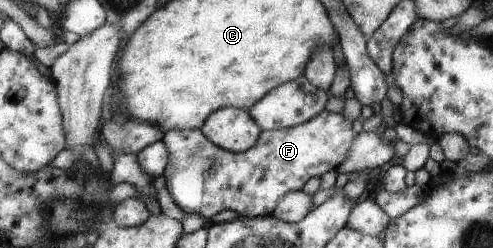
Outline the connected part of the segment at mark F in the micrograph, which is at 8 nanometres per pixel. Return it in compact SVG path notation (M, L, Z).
M323 110L317 117L313 117L310 121L305 121L304 123L292 127L262 131L258 141L255 142L250 149L247 149L242 153L234 153L225 150L223 147L217 146L214 142L211 142L210 138L206 137L206 134L203 134L201 129L173 129L167 131L162 138L162 141L166 143L170 159L166 172L163 174L166 180L166 188L172 196L175 204L179 206L181 210L184 210L187 213L198 214L205 220L209 219L209 216L213 216L215 212L221 212L221 210L233 210L233 212L237 212L241 217L262 217L273 215L274 210L277 208L278 202L281 200L283 195L286 195L292 190L301 190L301 188L305 186L305 182L307 182L311 176L321 177L321 175L325 174L327 170L336 170L340 164L345 162L347 153L355 140L355 132L351 130L351 124L353 124L353 121L352 118L344 117L342 113L333 113Z

